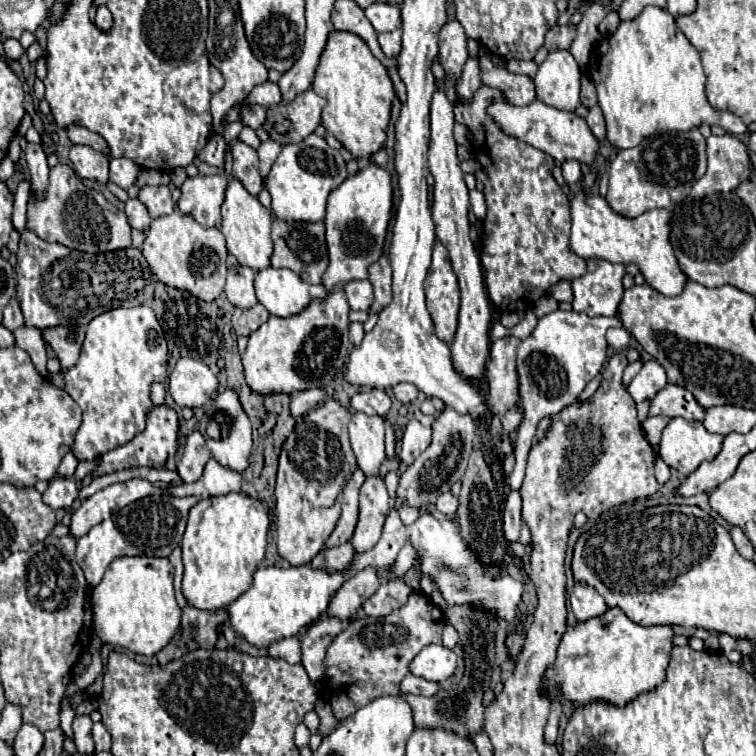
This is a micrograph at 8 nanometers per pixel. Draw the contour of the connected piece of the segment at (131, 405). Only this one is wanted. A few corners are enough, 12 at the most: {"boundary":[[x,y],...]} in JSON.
{"boundary":[[147,306],[87,324],[63,370],[77,460],[145,428],[167,342]]}

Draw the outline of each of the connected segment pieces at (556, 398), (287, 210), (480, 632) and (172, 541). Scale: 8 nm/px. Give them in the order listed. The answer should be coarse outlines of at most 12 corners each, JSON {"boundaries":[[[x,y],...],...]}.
{"boundaries":[[[555,310],[519,344],[523,480],[541,418],[577,402],[621,318]],[[321,136],[285,144],[265,180],[281,220],[319,222],[345,178]],[[469,604],[447,606],[465,674],[451,692],[401,694],[417,728],[473,738],[495,664],[499,620]],[[145,496],[77,540],[97,586],[119,556],[169,556],[197,496]]]}

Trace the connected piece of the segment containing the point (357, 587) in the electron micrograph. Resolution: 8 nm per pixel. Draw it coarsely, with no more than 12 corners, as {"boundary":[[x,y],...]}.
{"boundary":[[373,566],[359,570],[333,594],[327,614],[353,618],[381,586]]}

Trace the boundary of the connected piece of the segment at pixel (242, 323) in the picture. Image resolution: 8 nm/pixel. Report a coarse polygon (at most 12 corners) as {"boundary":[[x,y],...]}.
{"boundary":[[261,304],[249,310],[235,308],[233,330],[249,336],[267,318]]}

